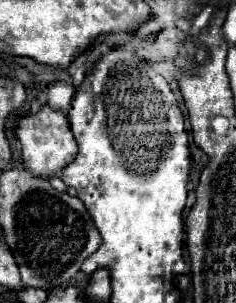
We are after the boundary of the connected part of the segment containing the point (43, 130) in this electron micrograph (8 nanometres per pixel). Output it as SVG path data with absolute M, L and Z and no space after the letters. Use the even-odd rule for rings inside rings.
M43 106L37 114L31 114L23 118L17 126L17 138L21 140L21 154L23 154L23 168L39 178L49 178L57 172L61 172L67 164L71 164L77 156L77 142L71 134L69 120L63 112L51 110L49 106Z

